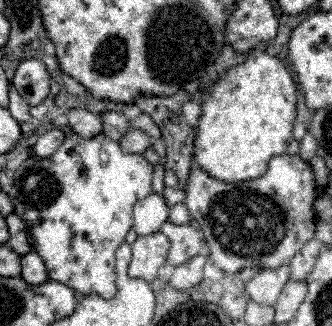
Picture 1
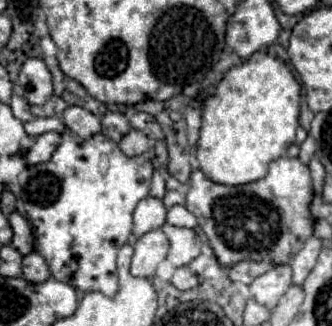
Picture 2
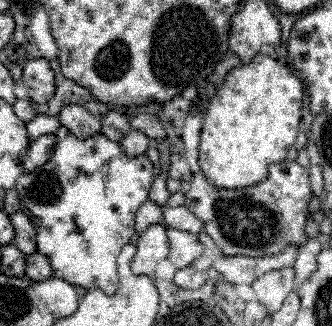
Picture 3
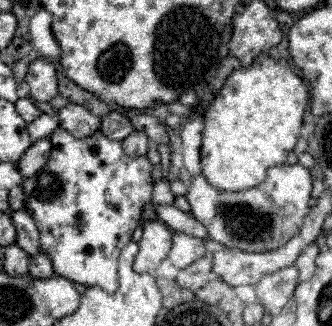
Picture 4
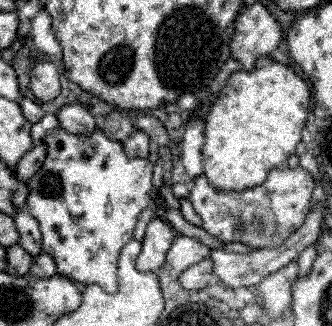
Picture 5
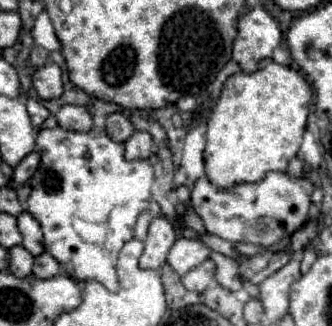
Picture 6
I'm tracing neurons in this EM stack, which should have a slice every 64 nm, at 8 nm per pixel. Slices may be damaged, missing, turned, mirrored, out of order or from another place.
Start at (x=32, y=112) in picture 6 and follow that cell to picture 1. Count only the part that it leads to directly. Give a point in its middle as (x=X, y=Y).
(x=18, y=108)

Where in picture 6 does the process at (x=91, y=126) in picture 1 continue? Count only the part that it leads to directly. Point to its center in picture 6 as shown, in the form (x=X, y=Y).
(x=72, y=117)

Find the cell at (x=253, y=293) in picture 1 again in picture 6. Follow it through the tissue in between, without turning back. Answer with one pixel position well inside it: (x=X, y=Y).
(x=275, y=294)

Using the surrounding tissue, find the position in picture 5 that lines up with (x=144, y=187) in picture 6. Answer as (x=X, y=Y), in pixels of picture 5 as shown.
(x=144, y=187)

